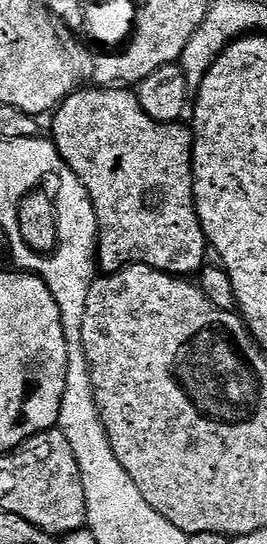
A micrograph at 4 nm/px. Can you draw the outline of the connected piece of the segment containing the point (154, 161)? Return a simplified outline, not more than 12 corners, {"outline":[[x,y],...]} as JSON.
{"outline":[[124,86],[50,139],[88,191],[101,273],[205,267],[193,138]]}

